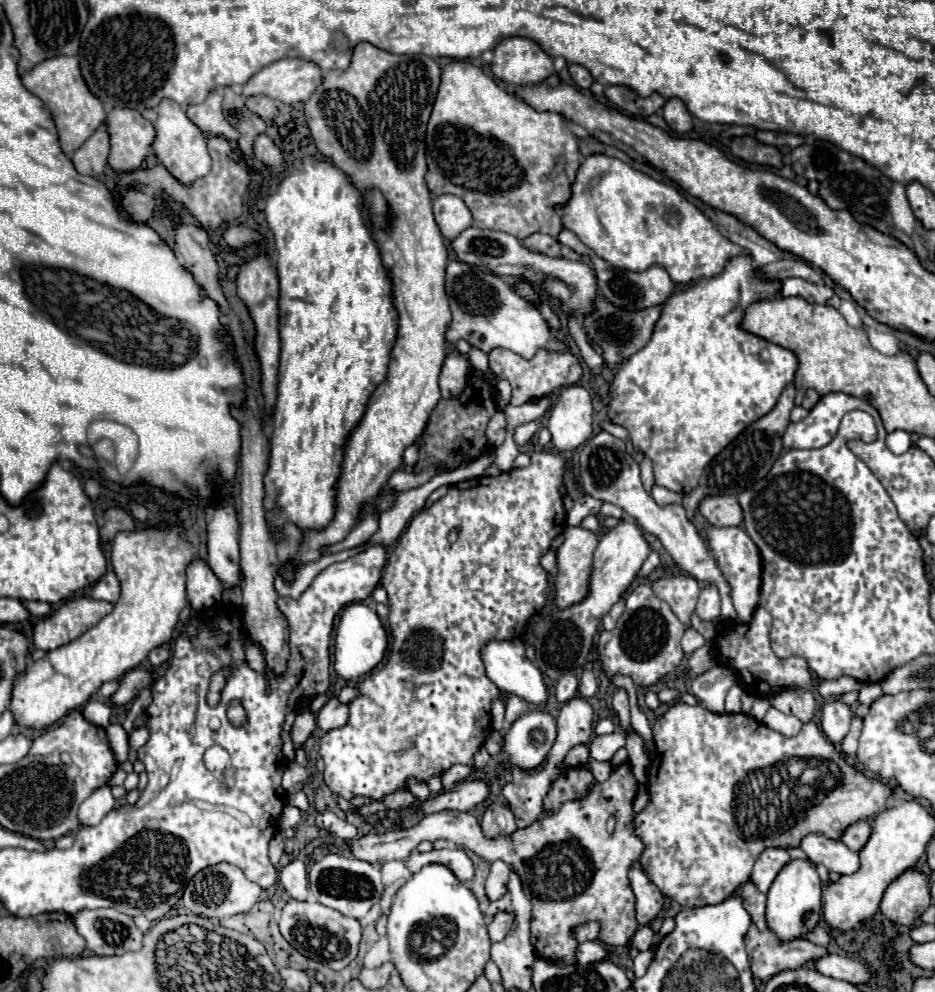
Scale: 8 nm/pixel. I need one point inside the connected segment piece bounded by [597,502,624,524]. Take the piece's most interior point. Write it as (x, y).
(606, 510)

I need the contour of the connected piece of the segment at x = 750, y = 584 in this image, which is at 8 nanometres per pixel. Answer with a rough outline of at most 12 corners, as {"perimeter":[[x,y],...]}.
{"perimeter":[[743,528],[707,538],[747,624],[759,604],[759,548]]}

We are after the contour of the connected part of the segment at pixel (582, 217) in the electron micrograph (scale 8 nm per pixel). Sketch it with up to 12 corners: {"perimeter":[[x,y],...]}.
{"perimeter":[[591,154],[563,226],[625,270],[675,284],[747,248],[673,186]]}

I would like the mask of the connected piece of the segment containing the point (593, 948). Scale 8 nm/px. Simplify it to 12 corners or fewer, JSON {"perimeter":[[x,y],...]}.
{"perimeter":[[601,942],[579,944],[581,964],[601,962],[609,950]]}

